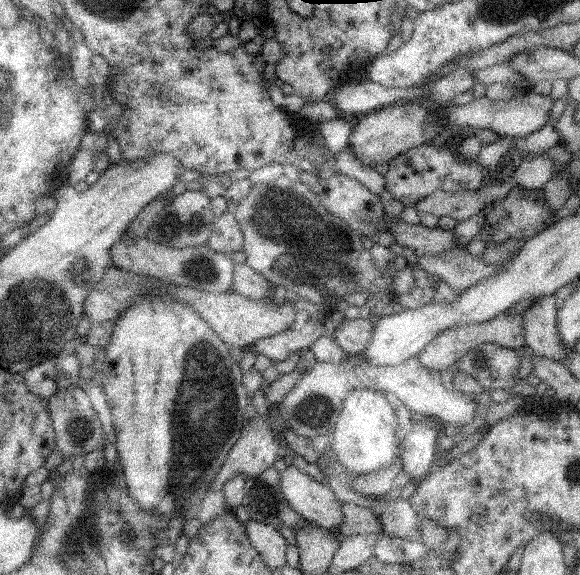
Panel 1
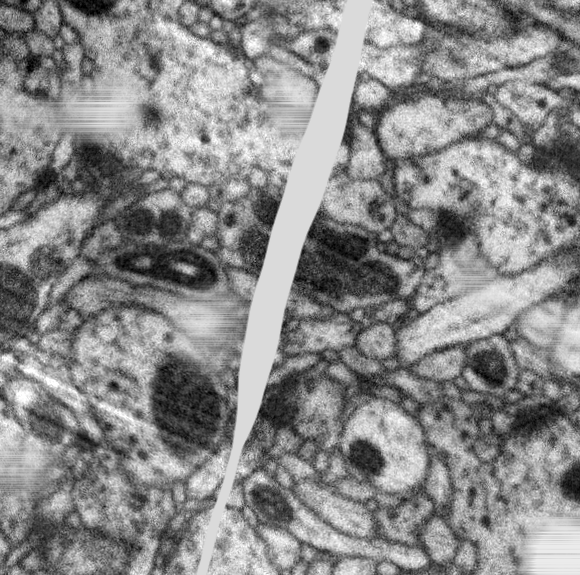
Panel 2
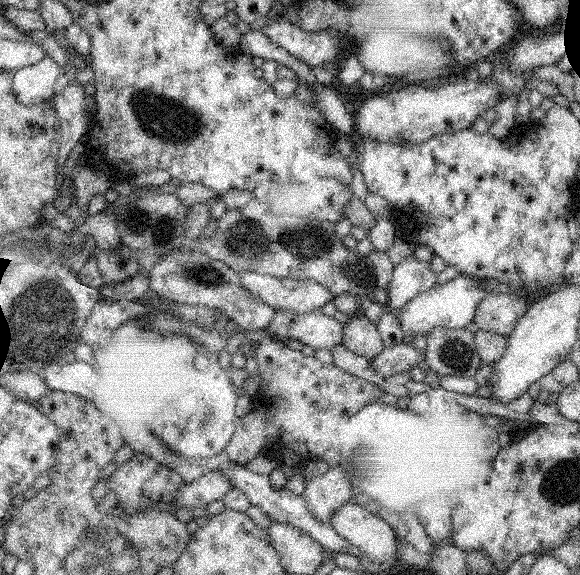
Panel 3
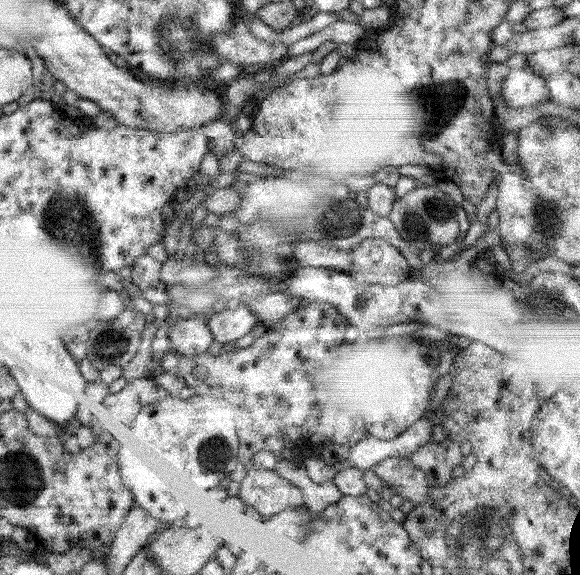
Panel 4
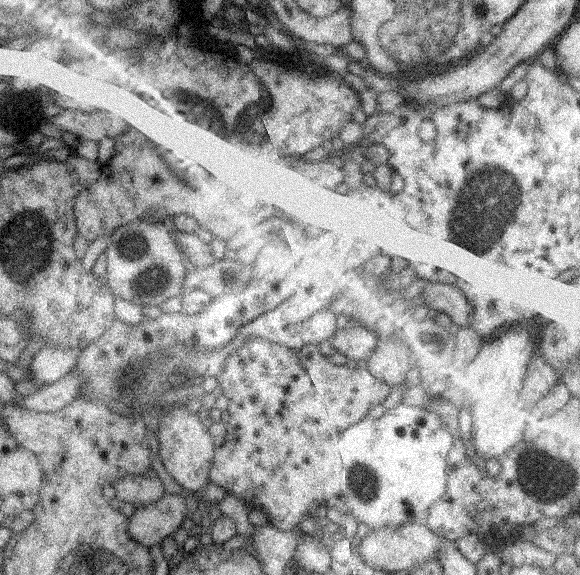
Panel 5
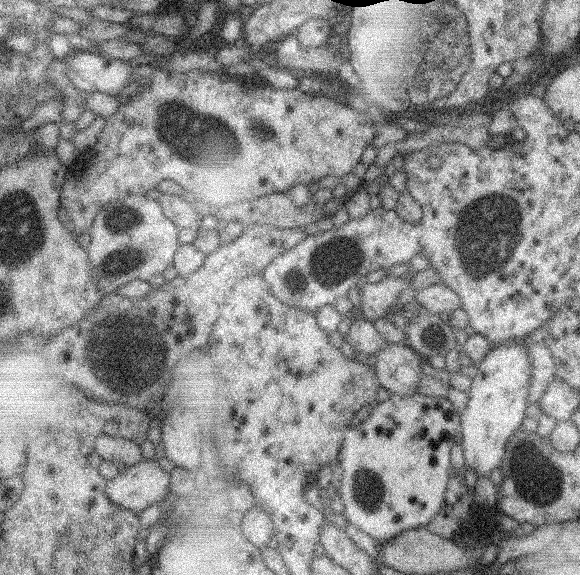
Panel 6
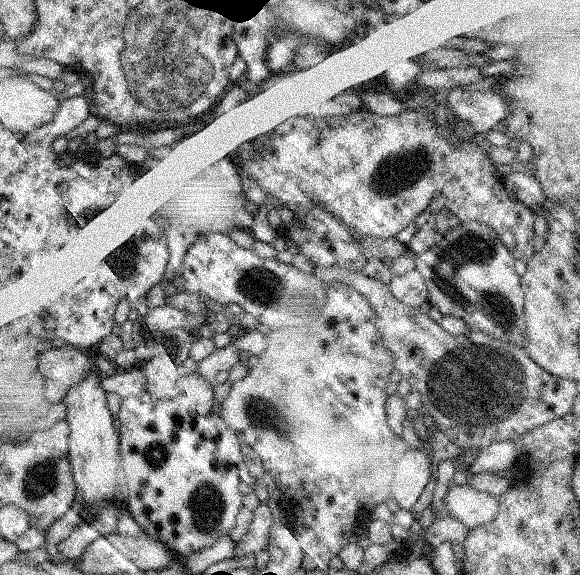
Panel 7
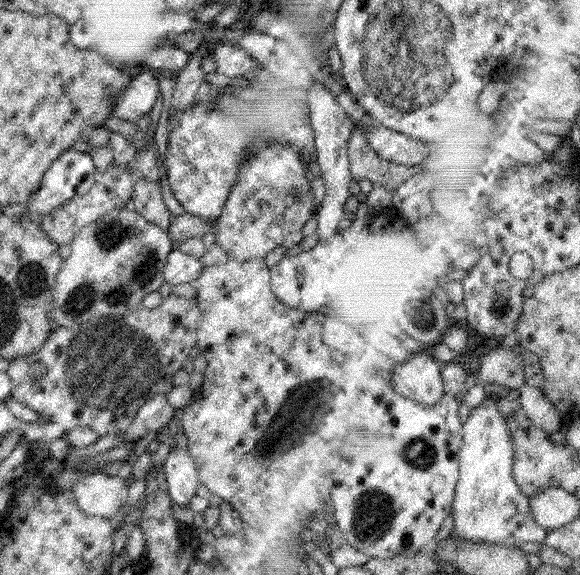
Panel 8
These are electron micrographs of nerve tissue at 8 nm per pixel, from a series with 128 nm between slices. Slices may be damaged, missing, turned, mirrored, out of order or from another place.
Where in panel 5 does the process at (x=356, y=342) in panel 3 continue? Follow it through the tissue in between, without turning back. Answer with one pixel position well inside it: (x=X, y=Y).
(x=389, y=363)

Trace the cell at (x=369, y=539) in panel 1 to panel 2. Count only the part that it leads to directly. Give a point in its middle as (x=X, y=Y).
(x=350, y=571)

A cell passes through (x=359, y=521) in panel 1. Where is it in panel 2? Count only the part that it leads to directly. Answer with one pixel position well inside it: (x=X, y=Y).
(x=400, y=524)

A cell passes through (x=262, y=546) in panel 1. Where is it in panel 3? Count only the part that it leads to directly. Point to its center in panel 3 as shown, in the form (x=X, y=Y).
(x=301, y=556)

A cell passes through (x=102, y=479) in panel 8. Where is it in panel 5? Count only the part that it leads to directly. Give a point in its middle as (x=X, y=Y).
(x=153, y=524)

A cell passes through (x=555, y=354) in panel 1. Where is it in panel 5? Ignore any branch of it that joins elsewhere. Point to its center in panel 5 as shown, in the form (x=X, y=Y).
(x=444, y=300)

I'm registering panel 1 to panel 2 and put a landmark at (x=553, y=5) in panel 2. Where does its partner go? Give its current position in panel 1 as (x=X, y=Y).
(x=542, y=2)

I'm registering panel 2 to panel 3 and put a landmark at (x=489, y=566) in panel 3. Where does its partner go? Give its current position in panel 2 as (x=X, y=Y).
(x=498, y=568)

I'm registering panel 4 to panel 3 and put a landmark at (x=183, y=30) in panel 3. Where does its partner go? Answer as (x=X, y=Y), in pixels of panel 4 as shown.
(x=407, y=24)

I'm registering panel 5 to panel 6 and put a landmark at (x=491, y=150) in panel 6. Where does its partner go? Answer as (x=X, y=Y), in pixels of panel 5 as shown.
(x=485, y=119)

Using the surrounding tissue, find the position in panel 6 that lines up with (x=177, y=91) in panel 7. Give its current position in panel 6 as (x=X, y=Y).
(x=407, y=87)

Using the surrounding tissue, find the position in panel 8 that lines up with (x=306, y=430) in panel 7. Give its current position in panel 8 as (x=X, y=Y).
(x=284, y=416)

